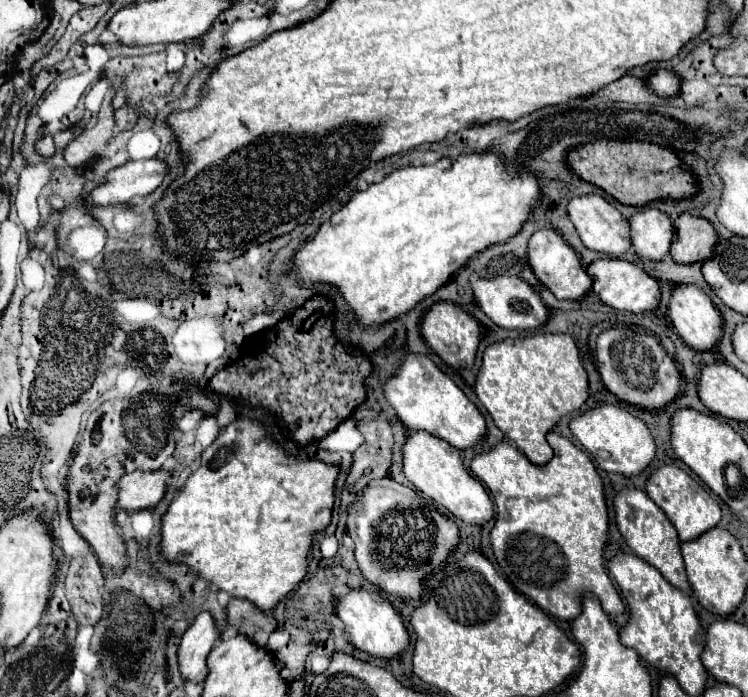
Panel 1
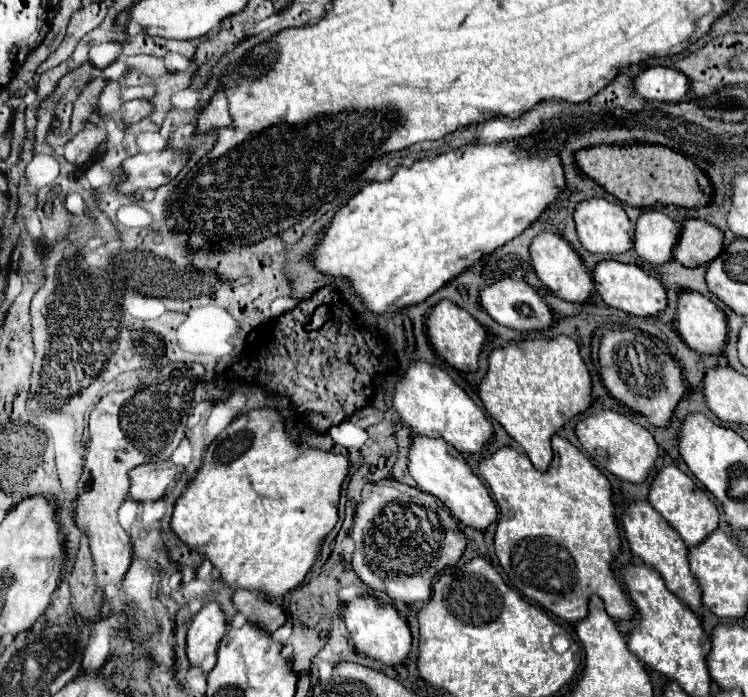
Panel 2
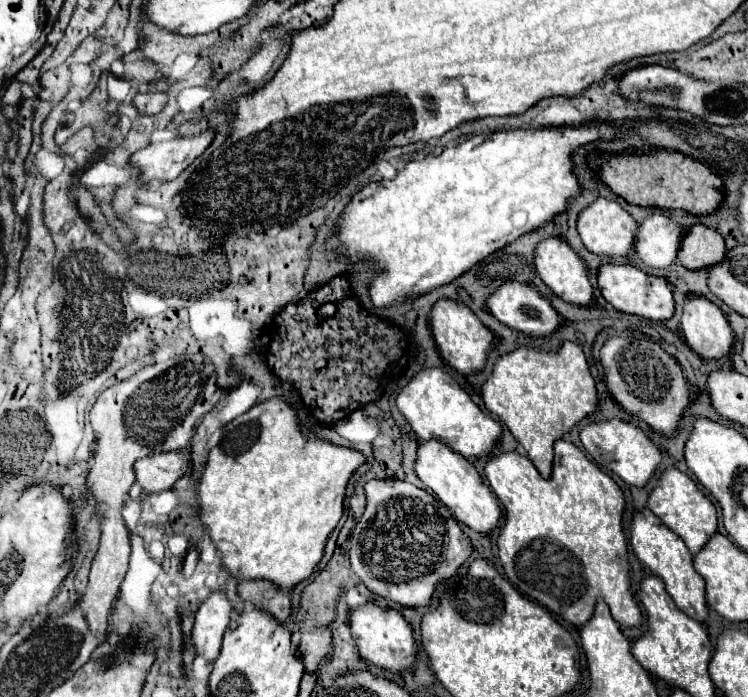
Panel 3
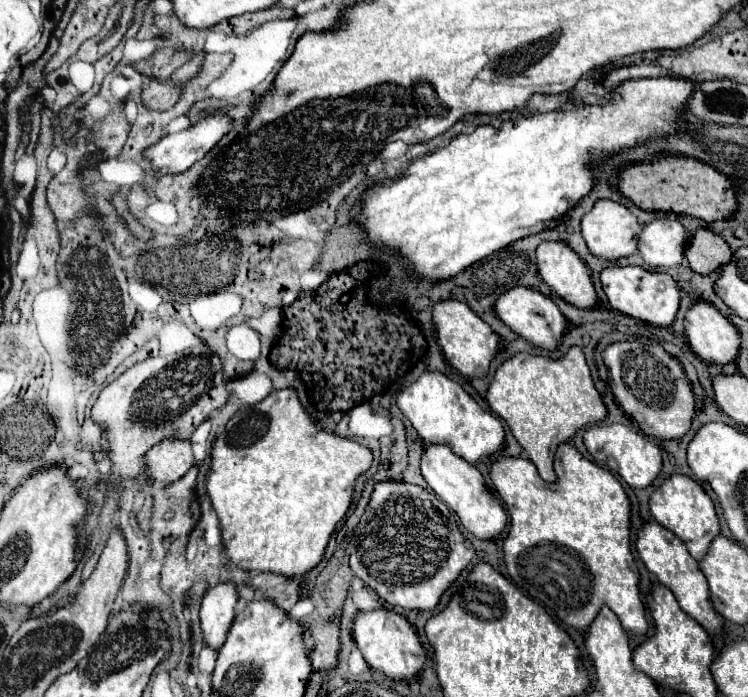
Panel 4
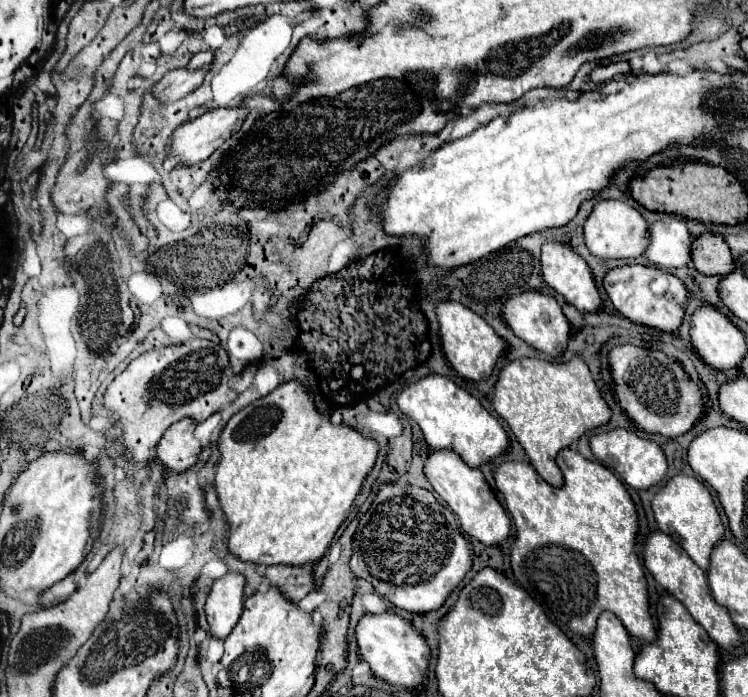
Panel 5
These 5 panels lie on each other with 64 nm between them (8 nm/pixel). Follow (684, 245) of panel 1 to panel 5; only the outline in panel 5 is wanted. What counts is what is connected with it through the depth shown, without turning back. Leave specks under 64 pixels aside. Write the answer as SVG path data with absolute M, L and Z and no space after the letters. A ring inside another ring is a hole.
M700 234L692 242L692 264L700 274L726 276L732 270L732 254L718 234Z

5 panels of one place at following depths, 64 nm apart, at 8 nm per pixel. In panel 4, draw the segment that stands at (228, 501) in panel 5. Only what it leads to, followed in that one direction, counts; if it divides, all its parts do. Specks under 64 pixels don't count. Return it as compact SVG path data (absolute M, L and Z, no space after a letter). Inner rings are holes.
M292 388L274 392L262 402L240 410L214 440L206 480L206 492L218 516L228 560L246 572L272 572L286 578L300 578L314 570L322 560L330 534L350 508L354 480L370 464L372 452L366 446L318 428L300 406Z

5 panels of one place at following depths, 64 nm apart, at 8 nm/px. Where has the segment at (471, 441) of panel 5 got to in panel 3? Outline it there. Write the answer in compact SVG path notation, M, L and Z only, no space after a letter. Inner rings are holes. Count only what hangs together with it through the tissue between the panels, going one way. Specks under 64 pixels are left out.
M422 368L396 396L396 406L420 440L440 440L466 458L490 452L500 436L500 424L484 414L460 384L440 368Z

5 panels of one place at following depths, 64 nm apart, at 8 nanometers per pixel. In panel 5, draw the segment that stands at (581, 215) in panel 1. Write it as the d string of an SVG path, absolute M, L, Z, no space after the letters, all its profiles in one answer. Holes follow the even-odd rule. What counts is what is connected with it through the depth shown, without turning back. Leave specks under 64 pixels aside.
M600 200L584 222L584 238L588 250L598 258L636 258L646 248L648 224L628 204L620 200Z

